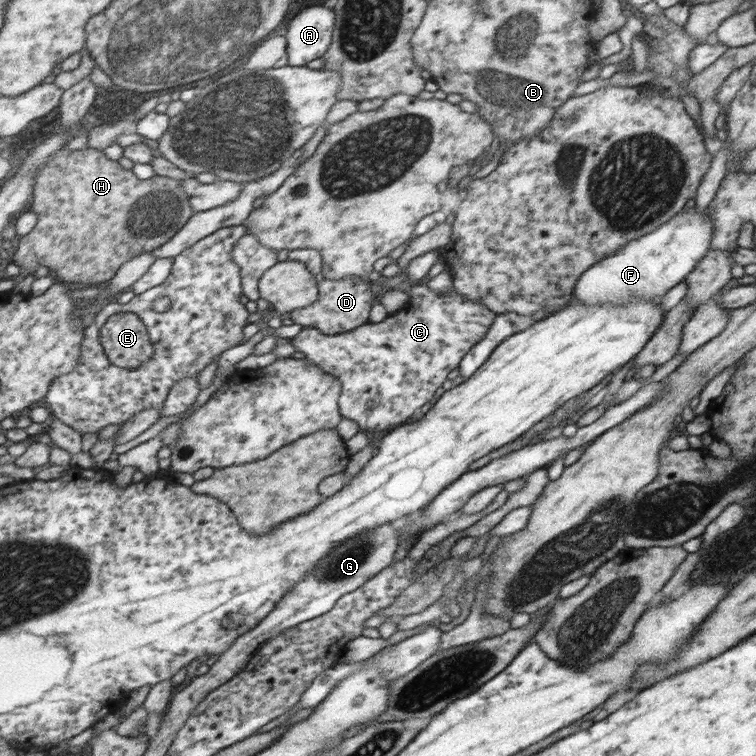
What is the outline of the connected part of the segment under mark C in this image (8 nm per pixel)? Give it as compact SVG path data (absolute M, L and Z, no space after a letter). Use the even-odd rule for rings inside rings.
M417 283L411 286L406 304L385 320L365 323L346 333L328 335L319 329L309 327L301 330L294 338L295 350L302 352L305 359L318 364L324 371L340 377L342 397L340 410L342 415L357 424L357 428L368 433L383 431L389 426L397 427L425 402L431 400L433 392L445 384L447 372L457 368L461 356L465 356L477 342L481 341L489 330L497 314L481 302L466 298L454 288L448 292L438 292L429 285Z

